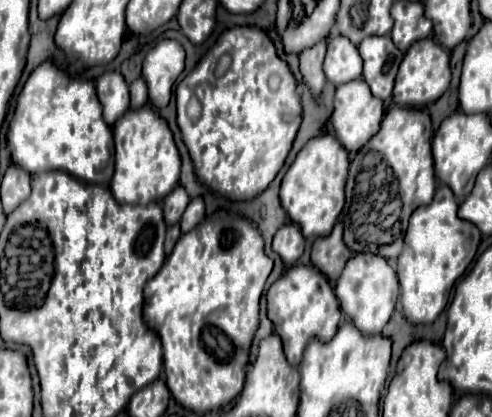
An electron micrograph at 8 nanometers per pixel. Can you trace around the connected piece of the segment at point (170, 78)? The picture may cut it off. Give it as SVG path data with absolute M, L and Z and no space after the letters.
M170 38L158 40L158 44L148 50L142 76L148 84L148 100L156 108L164 108L170 102L170 94L184 70L184 48Z

